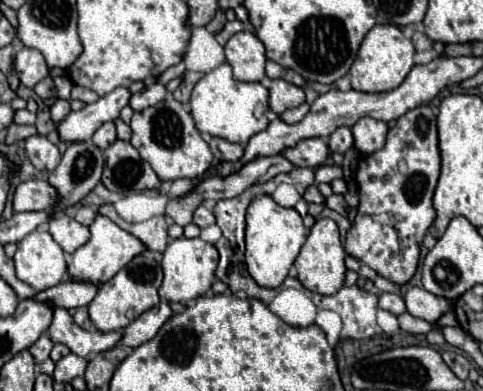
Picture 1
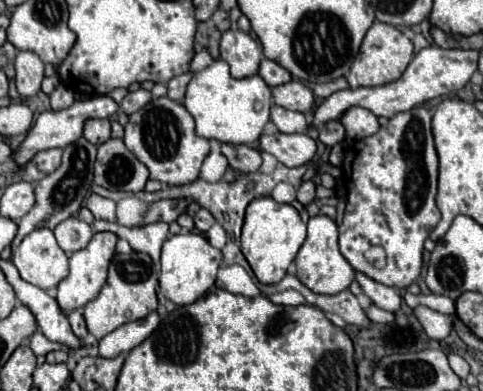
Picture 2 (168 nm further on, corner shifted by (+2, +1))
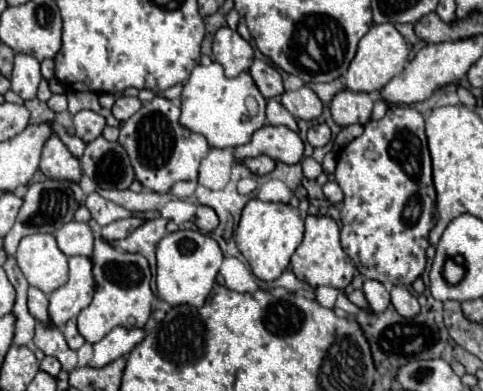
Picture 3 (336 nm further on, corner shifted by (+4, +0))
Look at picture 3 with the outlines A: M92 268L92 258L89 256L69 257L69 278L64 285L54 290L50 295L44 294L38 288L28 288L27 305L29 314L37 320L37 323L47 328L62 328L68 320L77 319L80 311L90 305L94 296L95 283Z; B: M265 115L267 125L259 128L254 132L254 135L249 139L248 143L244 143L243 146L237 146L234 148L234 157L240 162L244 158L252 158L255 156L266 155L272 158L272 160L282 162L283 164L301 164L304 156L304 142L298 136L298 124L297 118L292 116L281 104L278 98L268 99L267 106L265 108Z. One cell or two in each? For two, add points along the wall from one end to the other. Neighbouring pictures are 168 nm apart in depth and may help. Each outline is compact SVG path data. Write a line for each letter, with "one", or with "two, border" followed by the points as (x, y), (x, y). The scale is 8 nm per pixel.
A: two, border (49, 295), (47, 312), (53, 326)
B: two, border (267, 123), (285, 125), (296, 133)

